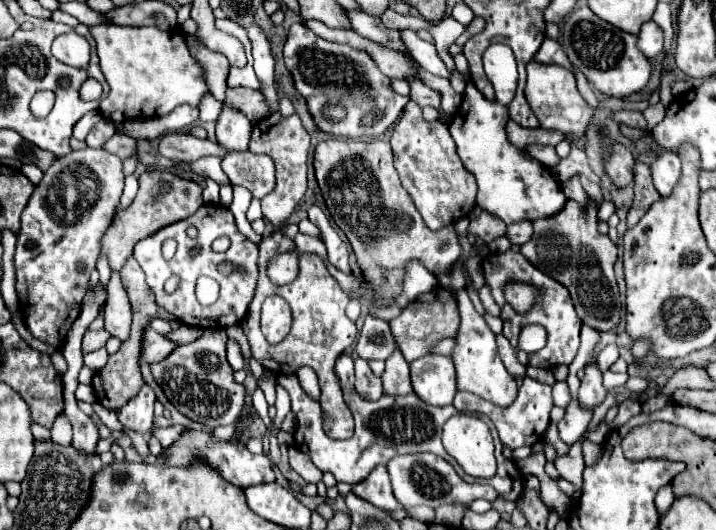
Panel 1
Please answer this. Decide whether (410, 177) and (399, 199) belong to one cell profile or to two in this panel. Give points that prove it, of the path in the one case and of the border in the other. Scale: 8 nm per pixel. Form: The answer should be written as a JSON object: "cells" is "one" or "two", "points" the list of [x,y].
{"cells":"two","points":[[388,139],[392,146],[394,165],[402,187],[407,191],[413,204],[421,213],[426,227],[432,231],[441,231],[444,227],[454,224]]}

